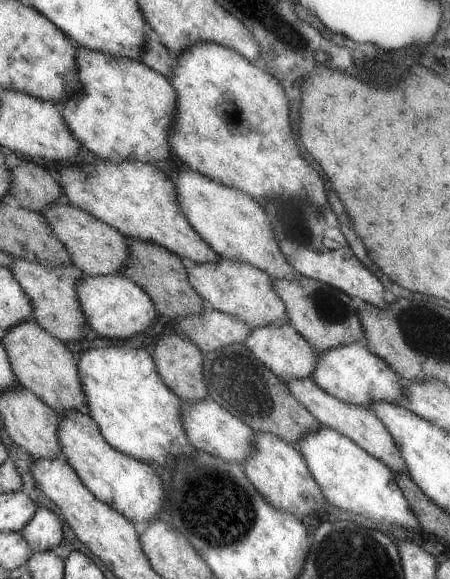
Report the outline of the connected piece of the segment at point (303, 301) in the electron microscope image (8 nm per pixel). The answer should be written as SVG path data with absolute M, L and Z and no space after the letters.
M303 274L296 275L292 280L274 279L274 288L286 303L289 322L319 353L366 342L366 331L359 315L367 303L364 299L354 298L332 285L308 278Z

